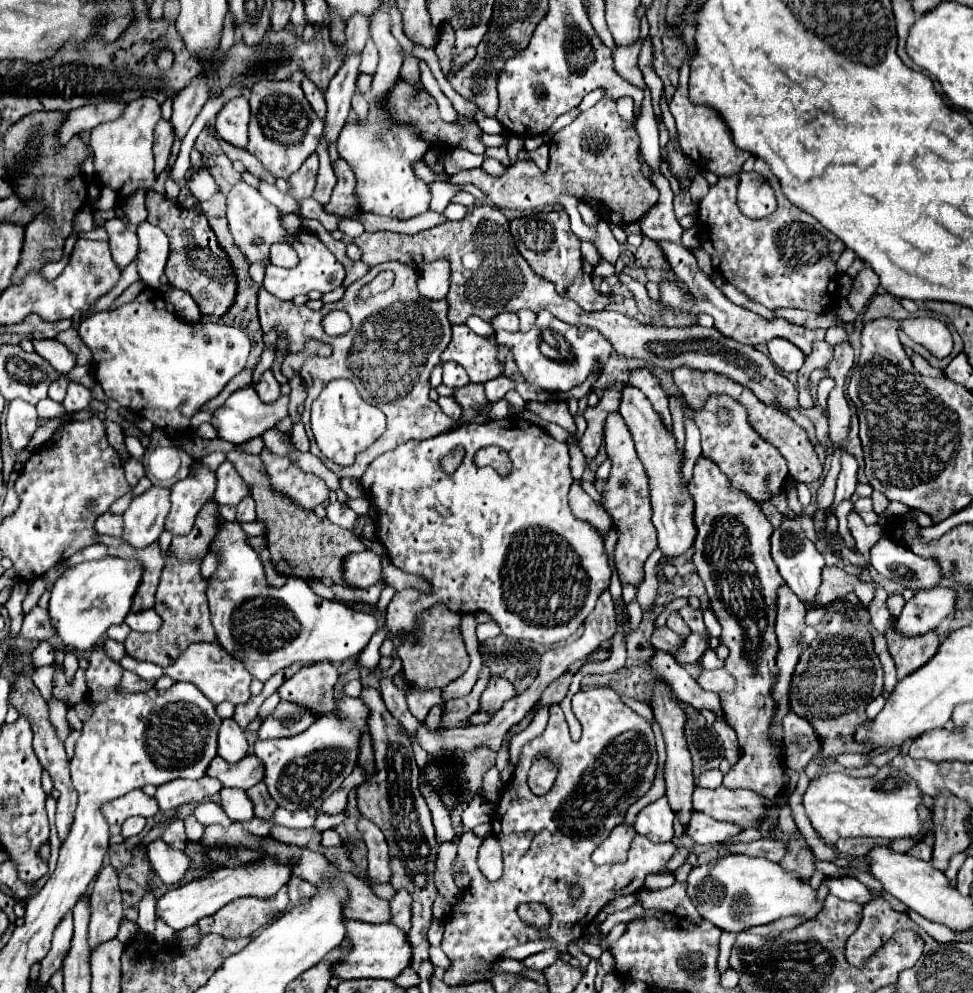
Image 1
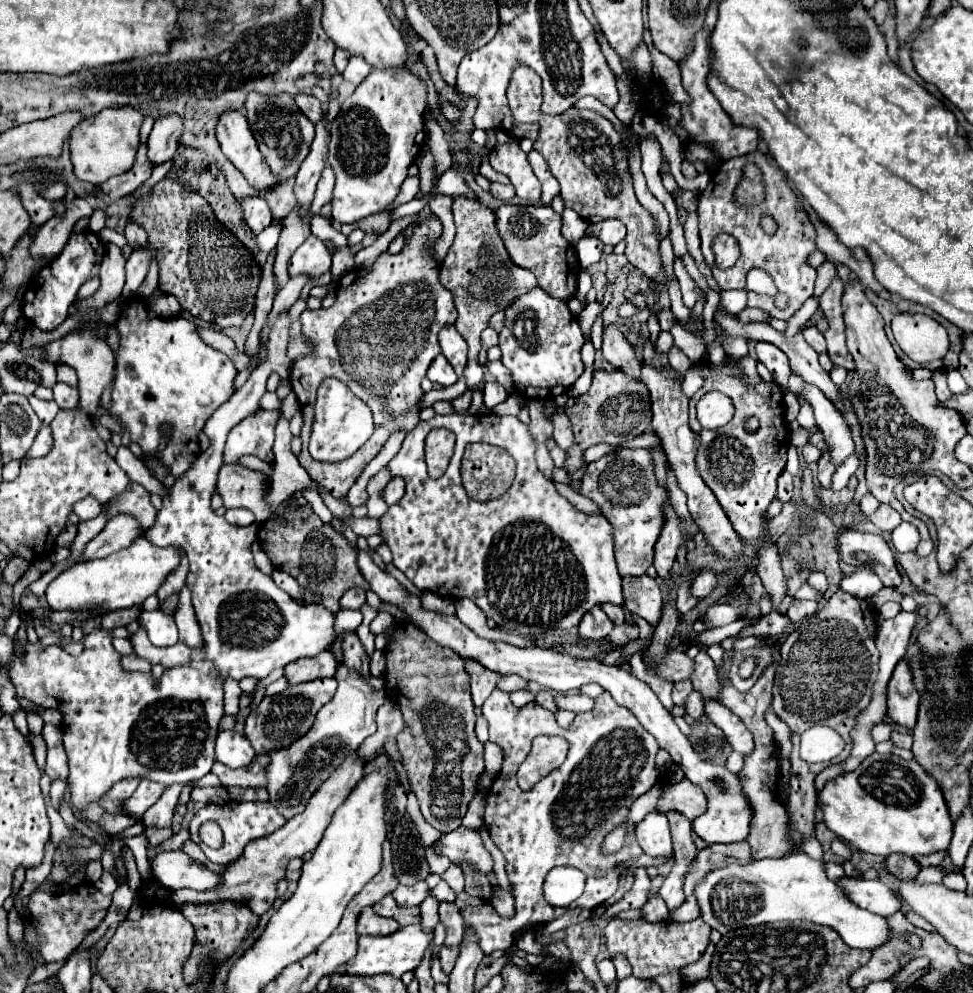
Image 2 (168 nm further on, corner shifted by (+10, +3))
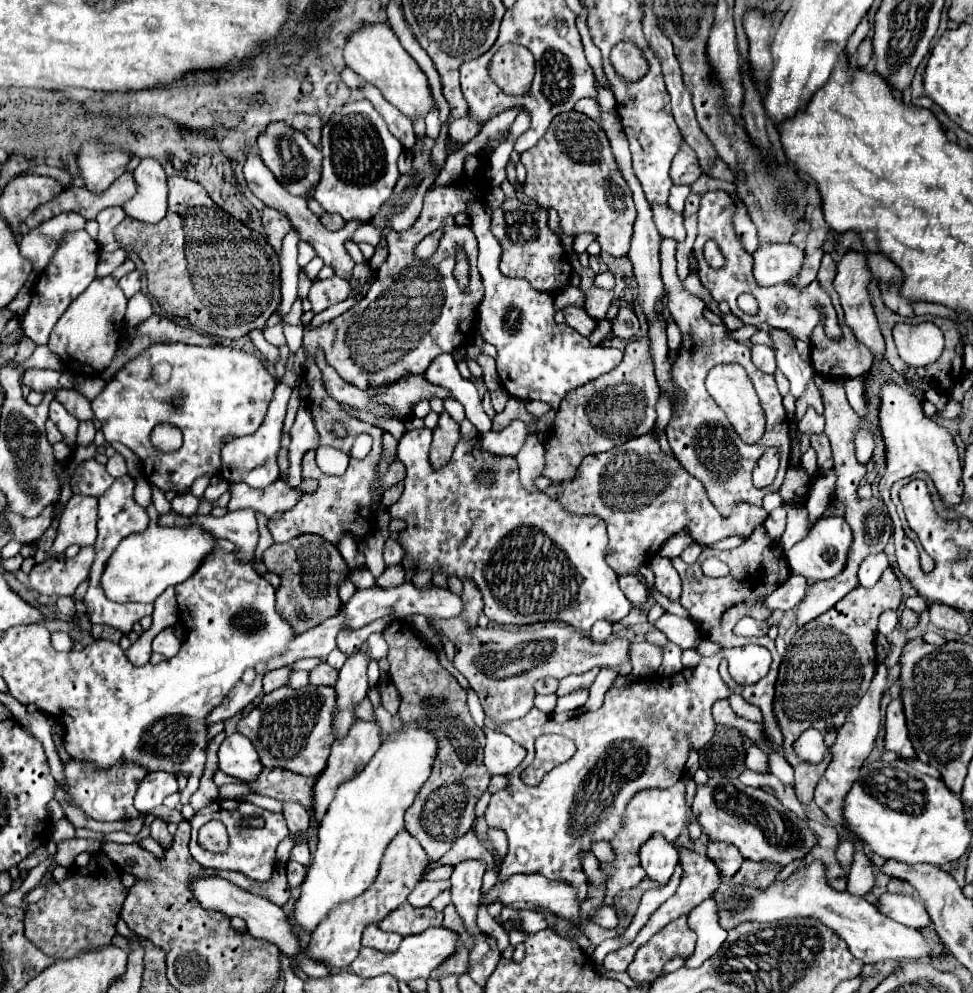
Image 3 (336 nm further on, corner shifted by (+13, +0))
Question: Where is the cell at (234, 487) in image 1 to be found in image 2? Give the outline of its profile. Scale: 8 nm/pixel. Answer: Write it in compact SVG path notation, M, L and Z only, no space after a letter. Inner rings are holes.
M223 463L219 469L219 481L217 481L217 493L223 499L223 505L227 509L231 507L245 507L255 513L257 523L267 521L269 511L263 503L263 495L267 493L269 479L265 473L251 471L241 465L227 465Z

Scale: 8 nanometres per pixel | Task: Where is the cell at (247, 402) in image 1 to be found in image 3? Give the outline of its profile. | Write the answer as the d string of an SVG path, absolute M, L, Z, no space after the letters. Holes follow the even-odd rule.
M280 382L276 386L274 392L274 400L270 402L270 410L262 422L262 426L258 428L256 434L252 436L244 436L244 438L236 438L232 442L228 442L222 448L222 470L220 476L228 482L246 482L252 488L264 488L272 482L278 480L280 472L278 472L278 450L280 450L280 440L282 440L282 424L284 424L284 416L286 416L286 404L288 398L292 394L292 388L286 386L284 382Z

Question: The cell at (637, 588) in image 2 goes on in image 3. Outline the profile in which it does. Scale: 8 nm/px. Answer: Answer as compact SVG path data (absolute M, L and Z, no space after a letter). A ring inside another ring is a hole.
M620 576L620 590L626 594L626 598L632 602L632 606L642 606L648 598L648 590L646 586L636 578L636 576Z

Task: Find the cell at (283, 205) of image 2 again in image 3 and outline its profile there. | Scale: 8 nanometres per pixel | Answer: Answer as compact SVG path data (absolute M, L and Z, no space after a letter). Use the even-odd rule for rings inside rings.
M266 206L266 208L262 210L262 224L264 224L264 228L266 228L266 238L268 238L270 246L272 246L276 252L280 252L282 240L284 240L284 236L288 234L288 228L290 228L288 218L286 218L282 212Z

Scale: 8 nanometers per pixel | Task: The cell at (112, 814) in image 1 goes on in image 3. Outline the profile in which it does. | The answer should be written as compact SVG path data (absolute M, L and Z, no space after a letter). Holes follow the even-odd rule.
M150 772L144 778L144 782L140 782L140 788L134 798L134 806L138 812L150 812L156 806L160 806L166 796L174 792L178 792L176 776L168 772Z

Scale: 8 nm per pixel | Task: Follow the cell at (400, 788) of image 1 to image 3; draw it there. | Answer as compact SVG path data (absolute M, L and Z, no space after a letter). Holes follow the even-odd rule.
M390 618L374 620L372 624L366 624L366 626L360 628L360 630L342 628L342 630L340 630L340 636L338 636L338 648L340 648L346 656L350 656L350 654L358 652L358 648L366 642L366 638L368 638L372 632L382 632L386 624L390 624Z

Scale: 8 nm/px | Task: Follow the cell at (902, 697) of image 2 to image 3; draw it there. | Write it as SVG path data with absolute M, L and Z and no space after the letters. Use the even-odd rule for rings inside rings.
M892 700L886 710L886 738L884 738L884 748L894 752L900 760L914 760L914 748L912 742L908 740L908 730L906 730L906 720L904 720L904 710L900 700Z

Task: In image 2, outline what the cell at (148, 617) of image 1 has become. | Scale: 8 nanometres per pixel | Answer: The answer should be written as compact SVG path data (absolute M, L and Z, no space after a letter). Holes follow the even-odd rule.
M141 611L139 615L139 627L147 631L149 641L155 647L167 647L167 645L175 645L177 639L177 627L175 621L165 615L163 611Z

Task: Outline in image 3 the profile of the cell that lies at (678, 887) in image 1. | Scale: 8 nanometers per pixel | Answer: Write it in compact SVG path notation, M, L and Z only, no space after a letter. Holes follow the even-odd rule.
M718 840L708 842L708 858L720 868L724 880L730 880L736 874L736 870L740 868L740 864L744 862L744 858L740 856L740 852L734 844L724 844Z

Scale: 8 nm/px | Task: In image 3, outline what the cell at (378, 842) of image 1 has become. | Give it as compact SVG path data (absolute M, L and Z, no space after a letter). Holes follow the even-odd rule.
M400 830L394 836L394 840L388 844L388 848L382 856L380 872L378 872L378 878L374 880L372 888L364 890L360 896L356 896L356 900L338 904L336 908L332 908L332 912L328 912L328 916L312 932L312 940L308 944L308 954L312 958L326 960L330 964L330 968L334 968L334 970L348 968L360 952L360 938L362 938L364 928L368 924L380 924L380 920L384 920L384 916L388 916L400 904L404 904L408 894L420 882L420 878L424 876L428 866L430 866L430 860L426 856L424 848L420 848L418 840L414 836L410 836L406 830Z

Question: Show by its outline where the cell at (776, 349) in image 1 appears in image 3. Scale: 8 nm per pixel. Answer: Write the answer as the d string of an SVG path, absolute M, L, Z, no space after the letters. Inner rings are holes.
M752 346L752 362L758 370L766 374L774 374L776 370L776 358L770 346Z

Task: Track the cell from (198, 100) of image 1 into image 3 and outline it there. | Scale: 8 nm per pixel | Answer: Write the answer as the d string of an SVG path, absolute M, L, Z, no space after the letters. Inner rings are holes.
M144 158L132 176L138 188L134 198L122 204L124 214L144 224L158 224L168 212L168 186L164 168L154 158Z

